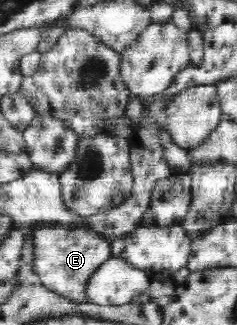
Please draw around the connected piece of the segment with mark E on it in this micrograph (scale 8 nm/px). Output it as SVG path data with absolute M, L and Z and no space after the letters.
M44 225L33 231L31 239L33 245L33 270L39 275L40 283L72 302L86 303L85 287L92 274L108 259L112 258L109 240L92 231L82 229L68 229L62 225Z

